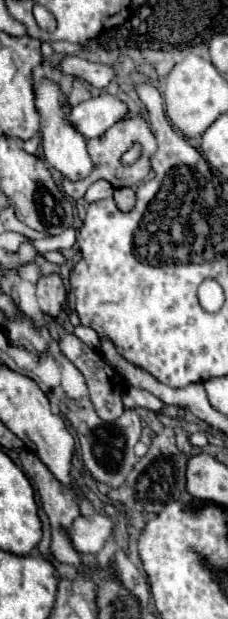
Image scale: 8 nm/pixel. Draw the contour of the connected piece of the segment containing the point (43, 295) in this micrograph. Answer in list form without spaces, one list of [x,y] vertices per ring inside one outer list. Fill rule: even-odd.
[[[58,274],[42,276],[36,284],[36,298],[38,298],[40,310],[56,318],[62,310],[62,304],[66,302],[66,288],[62,284],[62,278]]]

